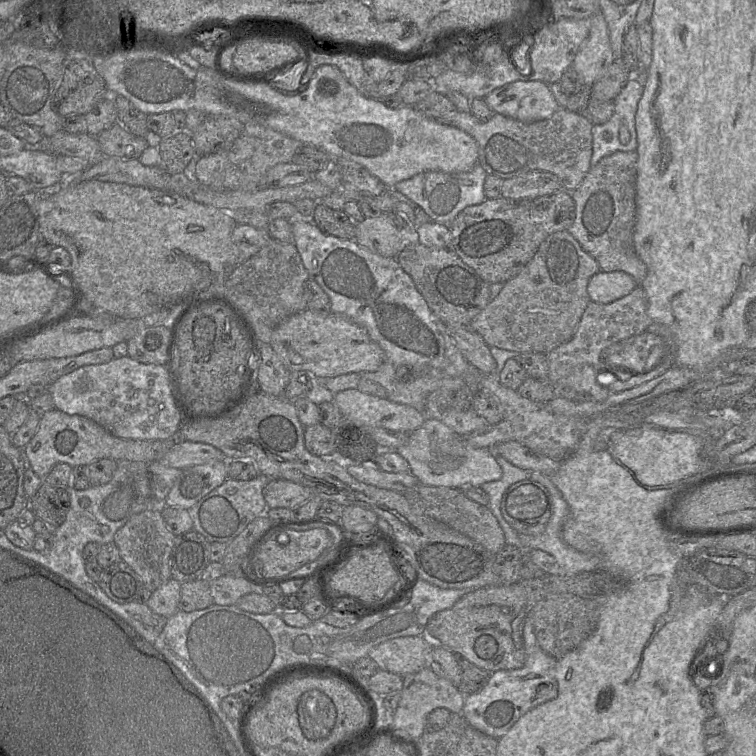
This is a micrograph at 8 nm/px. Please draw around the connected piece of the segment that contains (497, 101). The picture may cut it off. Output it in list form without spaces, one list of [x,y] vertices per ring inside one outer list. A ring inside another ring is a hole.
[[[515,81],[493,90],[485,97],[497,114],[532,123],[550,118],[559,108],[548,84],[541,81]]]

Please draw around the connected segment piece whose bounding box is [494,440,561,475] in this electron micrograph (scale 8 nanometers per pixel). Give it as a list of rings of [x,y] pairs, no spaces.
[[[515,440],[501,442],[494,447],[496,455],[498,453],[513,465],[524,470],[551,475],[559,469],[561,464],[548,456],[532,451]]]

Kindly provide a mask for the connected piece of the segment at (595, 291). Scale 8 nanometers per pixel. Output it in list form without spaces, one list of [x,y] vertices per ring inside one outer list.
[[[623,271],[598,272],[587,285],[590,301],[609,304],[627,296],[636,288],[633,278]]]

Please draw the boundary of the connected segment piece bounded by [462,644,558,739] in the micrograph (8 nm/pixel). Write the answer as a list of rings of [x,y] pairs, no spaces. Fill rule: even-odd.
[[[537,644],[534,651],[527,655],[523,667],[493,672],[484,688],[465,695],[462,715],[473,728],[493,738],[501,738],[522,715],[557,696],[556,662],[556,658],[545,653]]]

